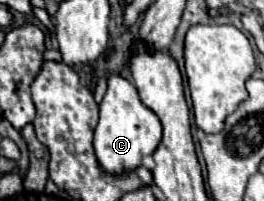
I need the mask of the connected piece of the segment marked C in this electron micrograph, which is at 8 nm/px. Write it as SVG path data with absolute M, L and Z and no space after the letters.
M112 73L108 77L106 95L100 101L100 121L94 131L94 149L104 171L122 173L128 169L136 169L142 163L144 155L154 153L160 139L162 139L160 119L152 109L148 109L140 101L136 85L124 79L120 73Z

